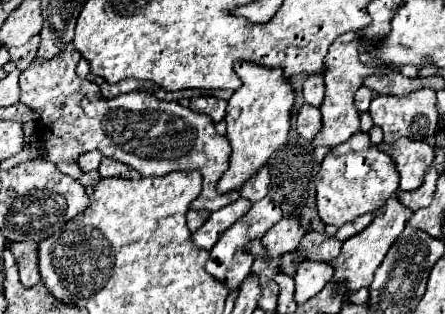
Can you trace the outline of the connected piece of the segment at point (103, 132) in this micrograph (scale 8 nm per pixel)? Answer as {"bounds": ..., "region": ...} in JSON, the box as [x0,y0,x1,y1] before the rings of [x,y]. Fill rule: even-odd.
{"bounds":[20,43,240,211],"region":[[[68,43],[52,59],[36,57],[34,63],[20,73],[20,103],[40,115],[36,137],[46,161],[54,165],[62,161],[76,163],[80,155],[98,149],[104,157],[134,167],[142,177],[166,175],[168,171],[198,171],[202,175],[202,193],[190,203],[190,209],[216,211],[216,207],[224,207],[240,197],[238,191],[226,195],[214,191],[216,181],[228,169],[230,143],[216,133],[210,117],[182,107],[176,101],[160,101],[156,95],[142,91],[104,99],[96,83],[80,79],[74,73],[80,57],[80,51]],[[168,131],[182,131],[182,153],[172,155],[168,151]]]}

